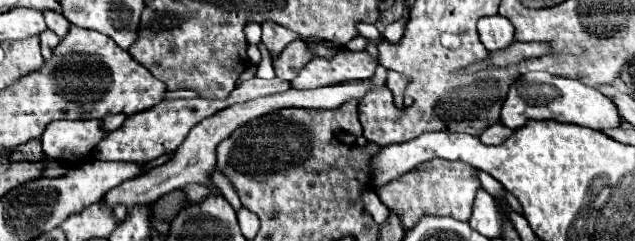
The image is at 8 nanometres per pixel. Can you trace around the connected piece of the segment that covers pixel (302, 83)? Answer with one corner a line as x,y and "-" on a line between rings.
341,51
333,59
311,59
305,69
291,81
293,89
313,89
323,83
345,83
367,79
375,73
377,61
367,51

